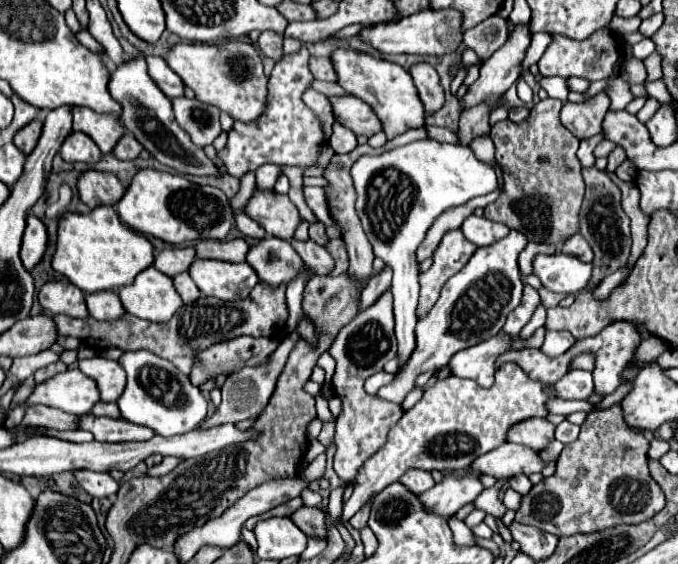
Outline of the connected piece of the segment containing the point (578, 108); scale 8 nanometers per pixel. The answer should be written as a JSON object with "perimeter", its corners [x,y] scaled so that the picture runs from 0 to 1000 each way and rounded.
{"perimeter":[[[886,161],[863,183],[833,183],[827,193],[827,218],[854,246],[869,246],[886,232],[889,207],[898,193],[898,176]]]}

